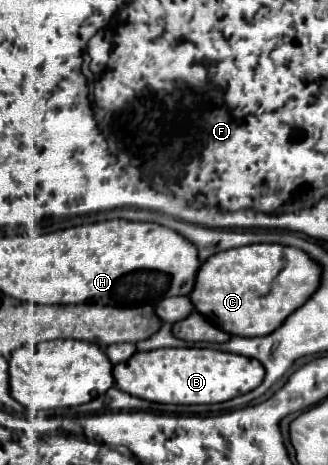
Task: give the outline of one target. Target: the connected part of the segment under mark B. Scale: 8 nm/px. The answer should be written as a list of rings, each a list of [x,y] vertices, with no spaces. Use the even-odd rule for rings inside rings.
[[[183,347],[135,353],[129,361],[117,363],[113,367],[113,377],[117,389],[139,399],[173,405],[209,405],[223,403],[237,395],[253,391],[257,385],[261,385],[265,369],[257,359],[243,355],[223,353],[215,349]]]

